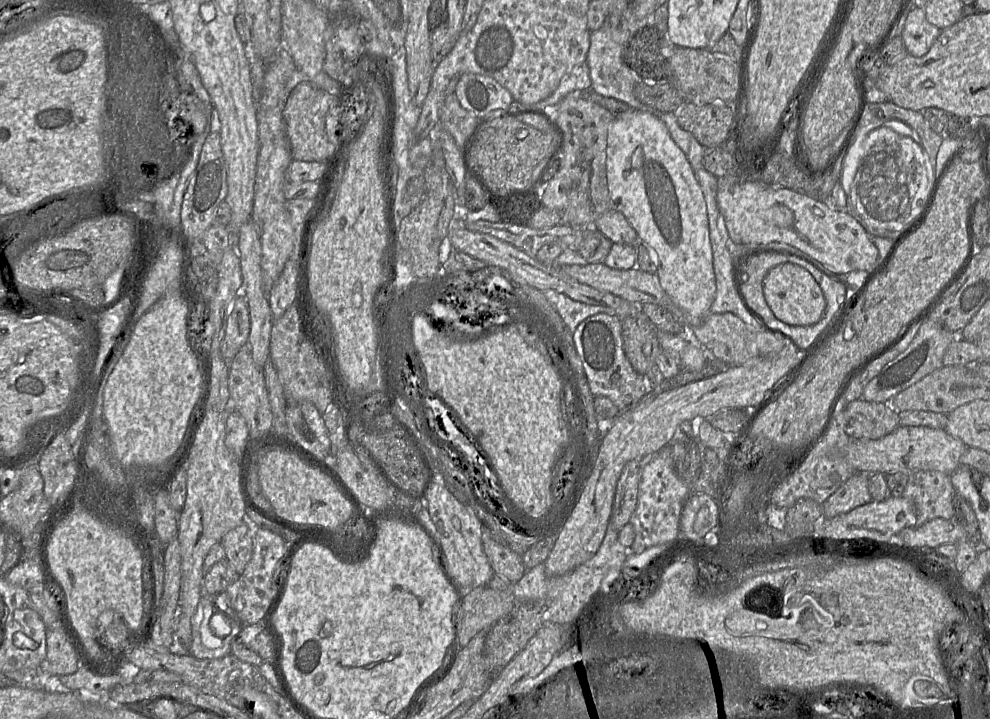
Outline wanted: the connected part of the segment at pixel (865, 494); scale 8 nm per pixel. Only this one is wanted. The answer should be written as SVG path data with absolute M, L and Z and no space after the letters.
M856 472L821 504L822 514L831 519L871 501L868 474Z

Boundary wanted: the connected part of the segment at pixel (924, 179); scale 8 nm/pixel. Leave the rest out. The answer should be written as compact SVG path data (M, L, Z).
M891 101L881 103L867 102L864 112L862 114L860 123L858 125L855 137L848 148L843 158L842 171L840 175L840 183L847 195L847 211L852 215L866 230L869 234L875 236L882 236L891 238L894 241L905 231L910 229L917 219L922 215L929 198L932 194L933 186L938 173L935 175L936 158L939 148L944 140L942 134L935 132L928 122L925 120L920 111L911 110L896 105Z

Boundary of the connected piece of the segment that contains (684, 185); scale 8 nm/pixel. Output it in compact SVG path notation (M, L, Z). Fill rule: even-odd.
M630 110L613 119L608 132L606 153L606 175L614 209L625 216L638 237L658 256L656 275L662 288L680 308L692 316L710 312L716 295L716 278L707 205L687 156L656 114L637 110Z

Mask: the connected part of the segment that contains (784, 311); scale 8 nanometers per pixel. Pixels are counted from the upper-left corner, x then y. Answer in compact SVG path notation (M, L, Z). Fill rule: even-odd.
M785 262L773 267L763 281L763 294L772 313L794 326L811 326L823 317L826 301L814 277L801 266Z

